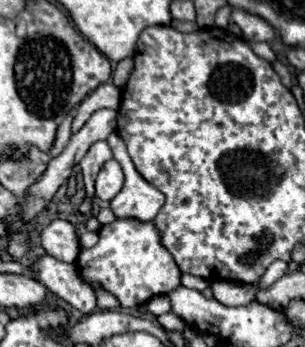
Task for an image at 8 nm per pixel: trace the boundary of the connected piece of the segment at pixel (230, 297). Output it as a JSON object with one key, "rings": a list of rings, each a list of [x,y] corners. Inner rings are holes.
{"rings":[[[215,281],[211,283],[213,296],[217,301],[226,306],[240,306],[254,301],[256,289],[250,289],[246,284]]]}

